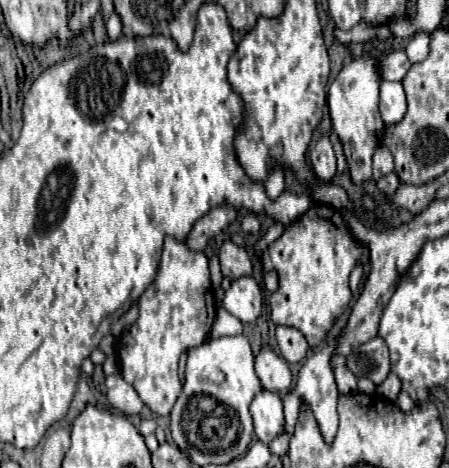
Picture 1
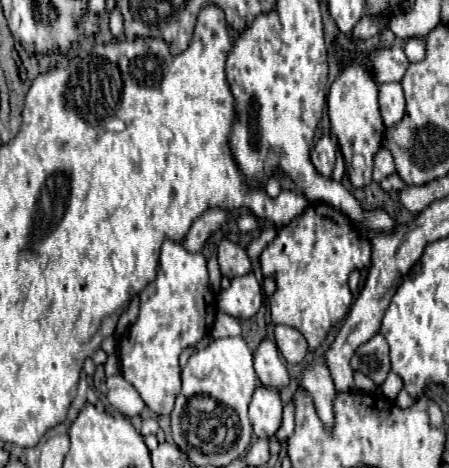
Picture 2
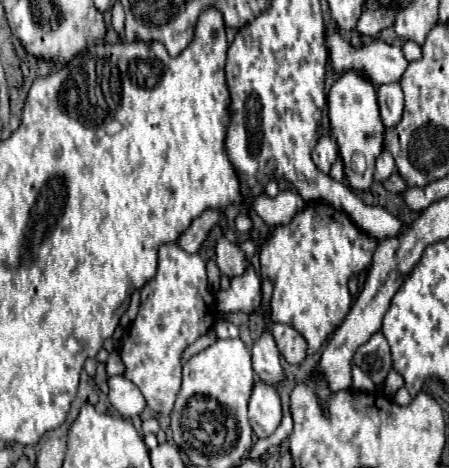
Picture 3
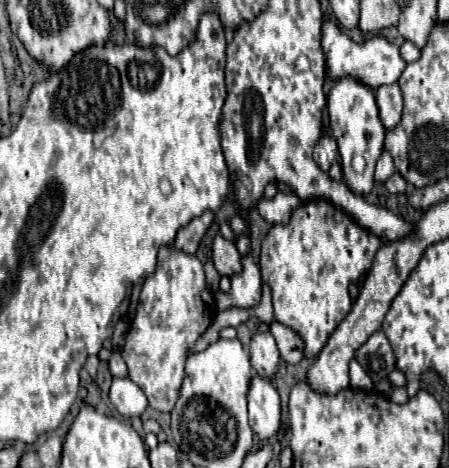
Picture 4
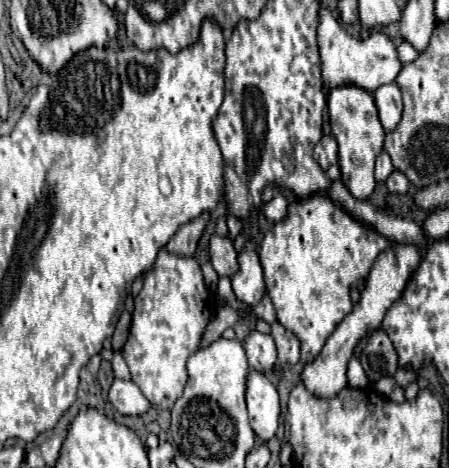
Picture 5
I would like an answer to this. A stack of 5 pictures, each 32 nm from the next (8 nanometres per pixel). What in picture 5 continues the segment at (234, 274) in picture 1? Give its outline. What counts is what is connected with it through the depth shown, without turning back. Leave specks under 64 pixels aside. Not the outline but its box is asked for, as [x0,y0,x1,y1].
[210,234,238,276]

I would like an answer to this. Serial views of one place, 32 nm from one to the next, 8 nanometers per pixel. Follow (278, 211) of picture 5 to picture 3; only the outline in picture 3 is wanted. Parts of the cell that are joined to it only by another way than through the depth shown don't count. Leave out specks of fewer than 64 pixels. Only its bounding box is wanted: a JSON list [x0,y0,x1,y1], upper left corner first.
[250,190,307,226]

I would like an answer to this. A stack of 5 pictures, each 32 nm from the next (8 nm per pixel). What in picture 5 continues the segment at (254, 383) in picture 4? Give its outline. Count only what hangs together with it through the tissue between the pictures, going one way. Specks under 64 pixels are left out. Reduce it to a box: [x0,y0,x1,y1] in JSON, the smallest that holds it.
[246,370,280,442]

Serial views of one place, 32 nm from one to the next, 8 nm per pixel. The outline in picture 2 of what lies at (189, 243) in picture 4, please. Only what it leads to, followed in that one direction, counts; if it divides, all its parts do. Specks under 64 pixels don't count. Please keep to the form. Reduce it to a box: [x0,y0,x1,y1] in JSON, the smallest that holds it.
[182,208,228,252]

